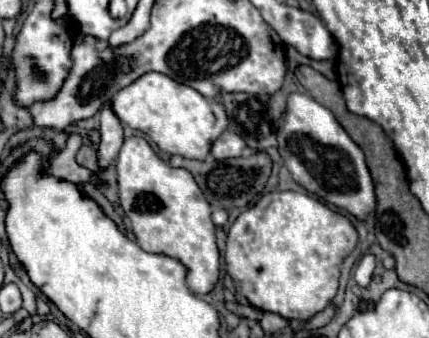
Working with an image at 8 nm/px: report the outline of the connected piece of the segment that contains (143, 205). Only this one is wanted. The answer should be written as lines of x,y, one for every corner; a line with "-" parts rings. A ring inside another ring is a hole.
143,137
125,139
119,157
117,157
117,185
119,185
119,203
125,211
125,217
131,221
137,243
151,253
165,253
179,259
187,269
187,287
197,295
211,293
219,281
219,249
215,225
211,221
211,205
207,203
203,191
191,177
187,169
175,169
169,163
163,163
149,143

